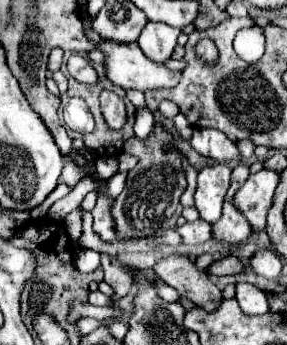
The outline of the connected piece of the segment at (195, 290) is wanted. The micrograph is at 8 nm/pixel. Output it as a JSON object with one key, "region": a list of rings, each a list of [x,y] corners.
{"region":[[[168,256],[158,260],[154,272],[174,290],[180,292],[182,298],[194,302],[206,312],[216,312],[222,304],[220,290],[210,282],[204,270],[196,270],[194,262],[186,256]]]}

